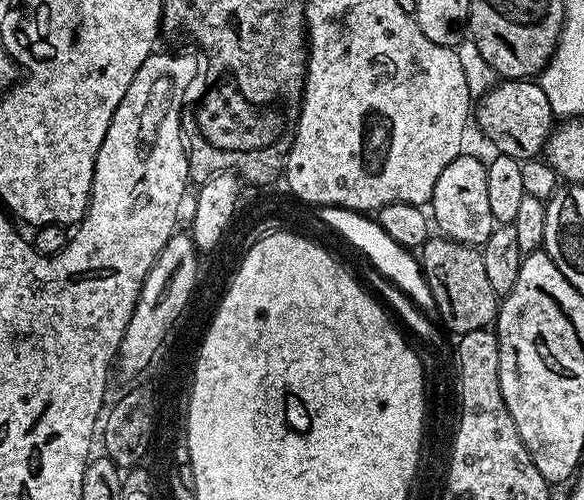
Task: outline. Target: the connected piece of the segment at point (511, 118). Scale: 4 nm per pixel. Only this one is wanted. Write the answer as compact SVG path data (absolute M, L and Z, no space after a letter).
M499 79L489 88L476 104L476 124L478 128L498 147L497 151L513 160L525 162L541 157L546 142L556 124L548 94L533 79Z

